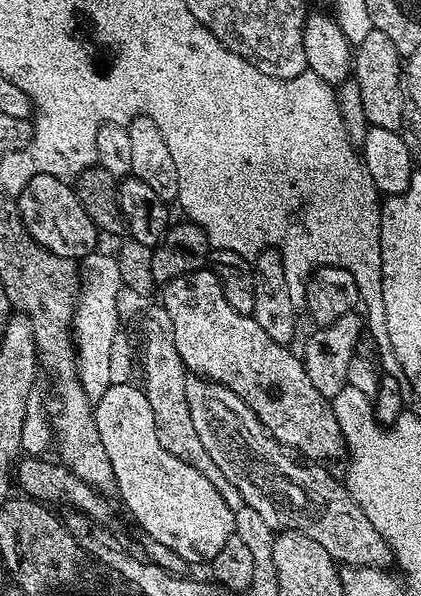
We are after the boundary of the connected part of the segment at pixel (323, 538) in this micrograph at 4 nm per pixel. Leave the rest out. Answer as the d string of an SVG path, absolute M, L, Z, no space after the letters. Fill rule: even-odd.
M195 375L188 380L187 398L189 411L193 415L193 427L197 427L199 445L204 450L214 450L215 421L227 420L232 431L240 433L239 450L235 453L236 467L247 468L249 472L255 473L259 465L263 465L265 472L275 472L275 481L279 484L279 498L274 501L271 497L263 497L257 501L260 513L271 519L283 516L283 529L296 529L309 535L309 539L317 539L317 543L321 543L321 547L329 551L336 563L347 567L382 570L388 568L387 564L392 564L393 554L387 546L387 541L377 531L377 527L369 523L365 511L361 511L359 504L351 498L346 484L340 478L338 481L327 470L330 468L319 463L304 463L292 456L267 432L255 412L236 393L229 391L229 387Z

